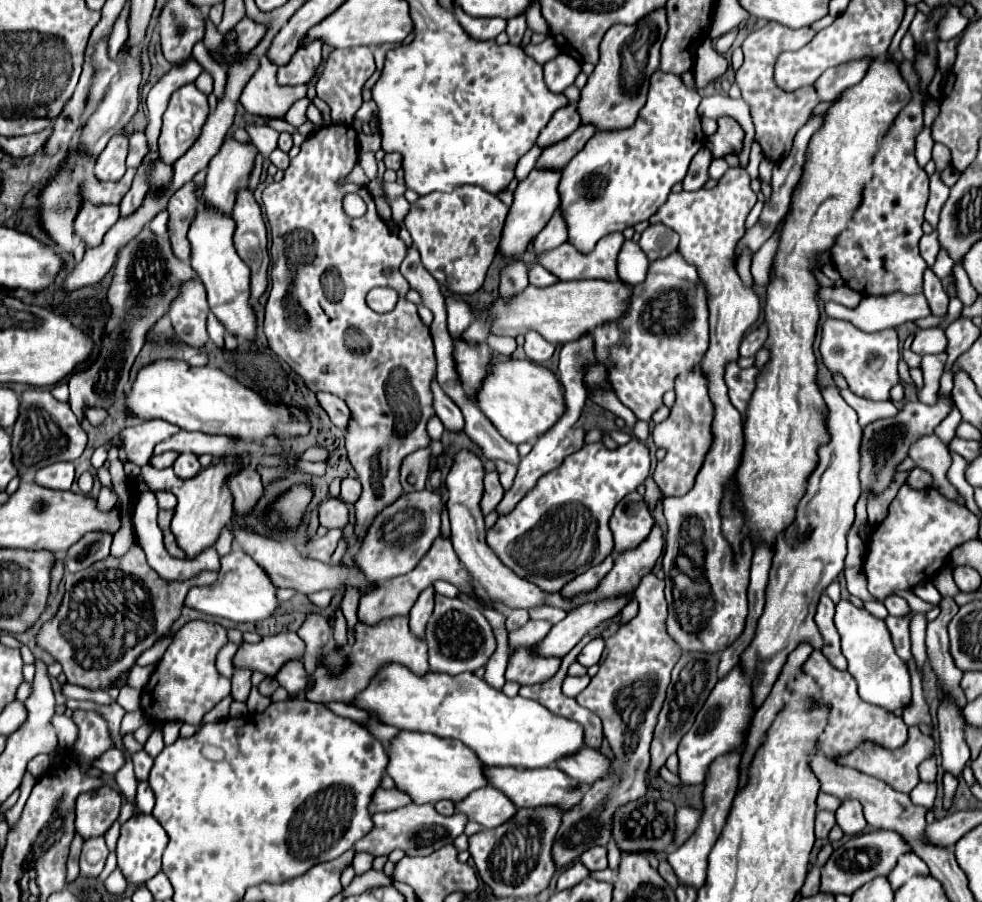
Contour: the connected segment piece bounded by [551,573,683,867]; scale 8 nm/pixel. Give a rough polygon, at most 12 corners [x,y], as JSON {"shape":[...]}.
{"shape":[[665,583],[605,641],[579,705],[603,721],[617,773],[563,813],[565,867],[607,845],[617,805],[647,791],[659,711],[681,647]]}

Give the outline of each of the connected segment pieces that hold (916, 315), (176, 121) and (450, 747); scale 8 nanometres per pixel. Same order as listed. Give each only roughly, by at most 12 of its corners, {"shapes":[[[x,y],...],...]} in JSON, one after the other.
{"shapes":[[[865,295],[857,309],[825,301],[829,317],[863,331],[931,315],[923,295]],[[193,83],[173,93],[159,137],[173,165],[199,137],[207,95]],[[401,731],[389,769],[413,803],[463,801],[489,783],[457,739]]]}

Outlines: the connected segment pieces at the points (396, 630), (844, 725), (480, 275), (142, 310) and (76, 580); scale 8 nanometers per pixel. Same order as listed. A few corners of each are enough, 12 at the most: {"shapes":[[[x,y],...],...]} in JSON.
{"shapes":[[[409,617],[357,623],[349,665],[317,673],[307,699],[353,697],[381,665],[429,673],[427,645],[411,637]],[[819,649],[803,673],[829,705],[819,751],[849,755],[863,743],[899,749],[903,719],[861,701],[851,673]],[[483,187],[419,197],[403,225],[451,293],[483,285],[507,205]],[[147,227],[107,291],[99,359],[69,377],[79,421],[125,393],[151,325],[197,277]],[[139,545],[67,573],[37,645],[107,689],[163,637],[193,585]]]}

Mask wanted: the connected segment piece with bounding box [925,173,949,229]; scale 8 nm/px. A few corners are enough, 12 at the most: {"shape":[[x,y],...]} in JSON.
{"shape":[[939,173],[931,175],[931,197],[925,219],[937,229],[949,187]]}

